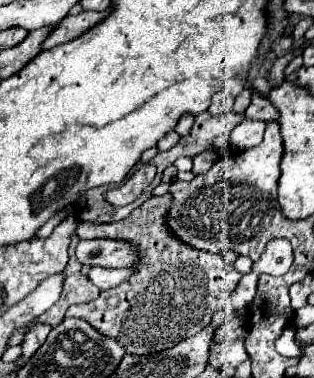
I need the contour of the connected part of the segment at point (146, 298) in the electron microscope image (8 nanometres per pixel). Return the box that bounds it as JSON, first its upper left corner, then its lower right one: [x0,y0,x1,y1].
[67,193,241,355]

